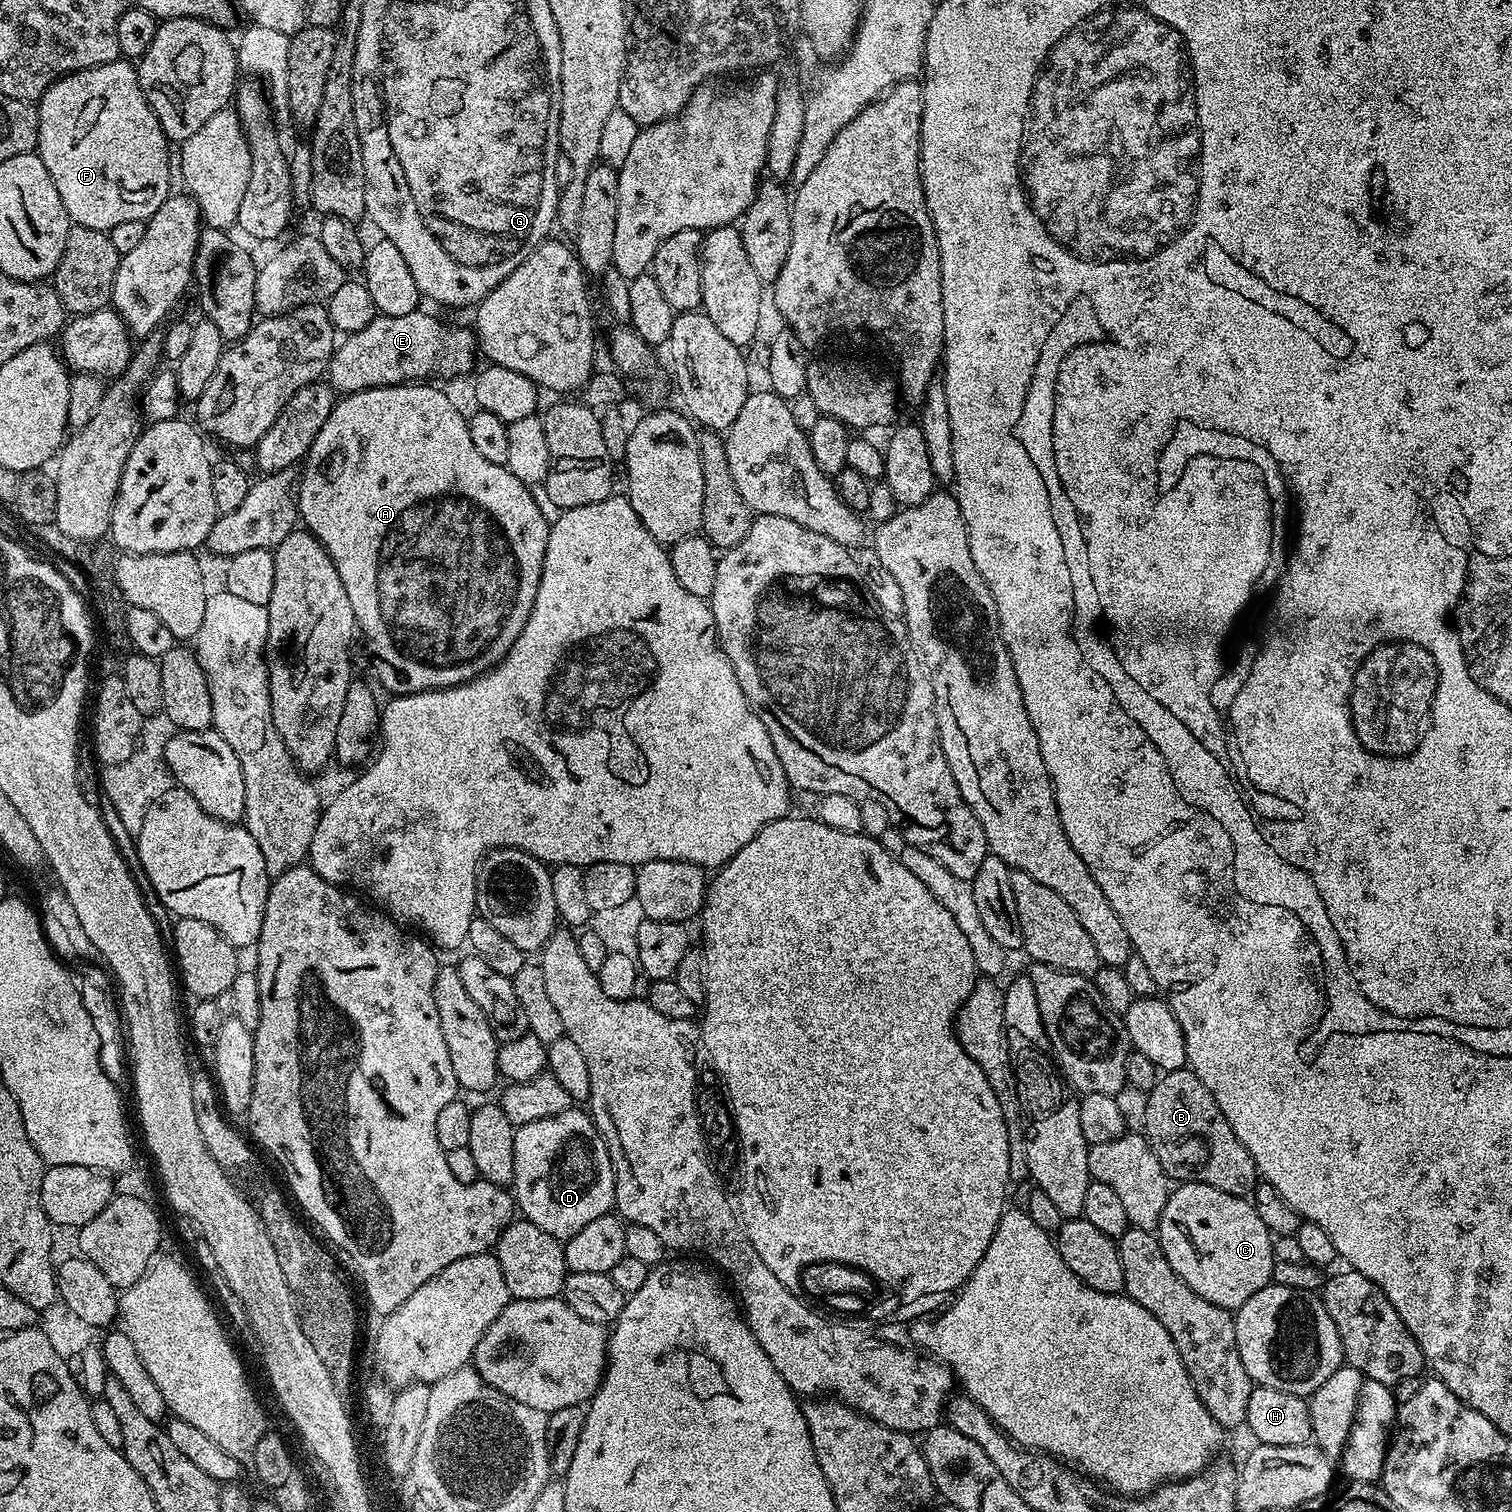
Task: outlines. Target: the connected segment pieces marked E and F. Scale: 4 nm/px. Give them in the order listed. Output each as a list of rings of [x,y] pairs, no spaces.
[[[424,311],[401,316],[376,314],[368,325],[357,332],[347,333],[332,354],[326,373],[327,383],[337,393],[347,394],[367,388],[388,388],[391,384],[424,382],[432,378],[428,376],[464,376],[468,371],[471,373],[477,367],[476,356],[478,360],[475,331],[471,327],[443,324],[438,317]]]
[[[127,59],[61,75],[53,79],[38,101],[36,148],[72,224],[107,232],[118,222],[147,222],[170,195],[168,147],[170,141],[138,86],[135,67]]]

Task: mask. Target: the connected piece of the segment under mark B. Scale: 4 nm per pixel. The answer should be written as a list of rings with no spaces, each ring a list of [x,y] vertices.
[[[1185,1066],[1173,1072],[1163,1073],[1147,1093],[1148,1101],[1144,1104],[1143,1135],[1148,1145],[1154,1150],[1158,1162],[1162,1162],[1162,1170],[1172,1182],[1202,1182],[1206,1186],[1214,1186],[1214,1190],[1222,1190],[1226,1194],[1247,1197],[1258,1183],[1258,1173],[1254,1158],[1250,1158],[1250,1150],[1238,1142],[1238,1134],[1226,1122],[1226,1114],[1214,1102],[1214,1094],[1202,1086],[1202,1078]]]

